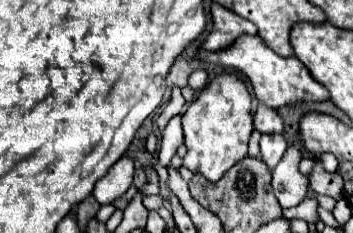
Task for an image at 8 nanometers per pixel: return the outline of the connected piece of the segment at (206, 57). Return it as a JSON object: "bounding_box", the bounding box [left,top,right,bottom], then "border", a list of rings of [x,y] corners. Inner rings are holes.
{"bounding_box":[196,36,328,108],"border":[[[238,36],[236,42],[232,42],[228,48],[224,50],[216,50],[216,52],[208,52],[208,50],[198,50],[196,52],[196,60],[204,62],[204,64],[216,64],[216,66],[224,66],[224,68],[234,68],[236,72],[244,74],[252,88],[254,94],[258,98],[260,104],[270,106],[270,108],[280,108],[280,106],[288,106],[288,104],[296,104],[300,100],[312,100],[312,102],[320,102],[320,100],[328,100],[328,90],[318,84],[316,80],[312,80],[308,68],[294,56],[278,56],[274,50],[270,50],[258,36]]]}

